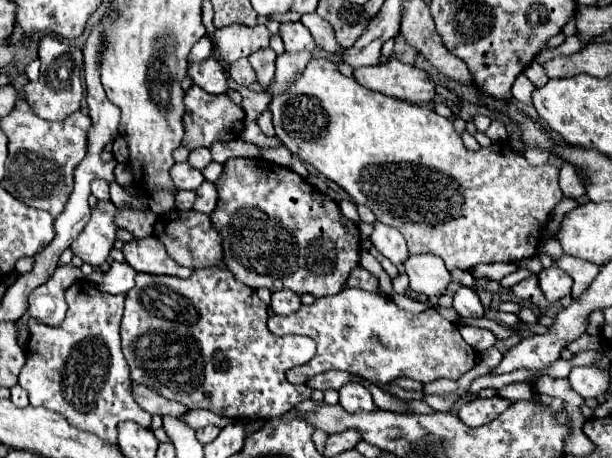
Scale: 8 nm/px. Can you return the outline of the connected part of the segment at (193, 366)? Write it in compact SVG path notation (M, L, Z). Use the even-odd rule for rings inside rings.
M224 266L194 270L188 278L138 272L134 288L126 294L120 328L122 354L130 366L132 382L144 384L160 396L188 408L206 408L228 418L278 418L286 414L308 400L312 390L290 384L284 372L306 364L316 354L316 344L304 336L274 336L266 326L266 310L268 306L258 298L256 290L238 282Z

